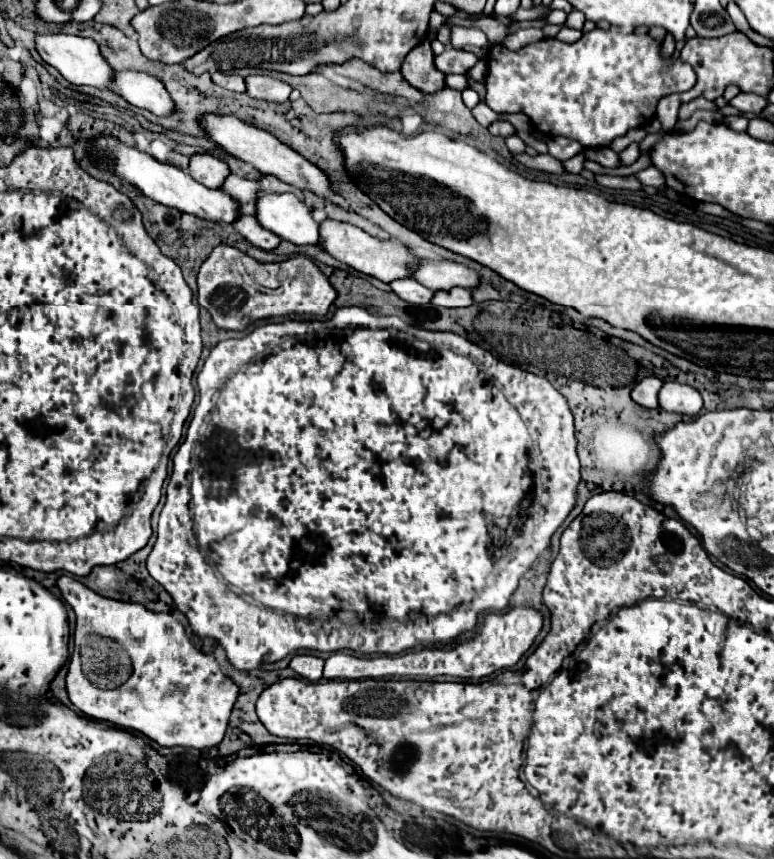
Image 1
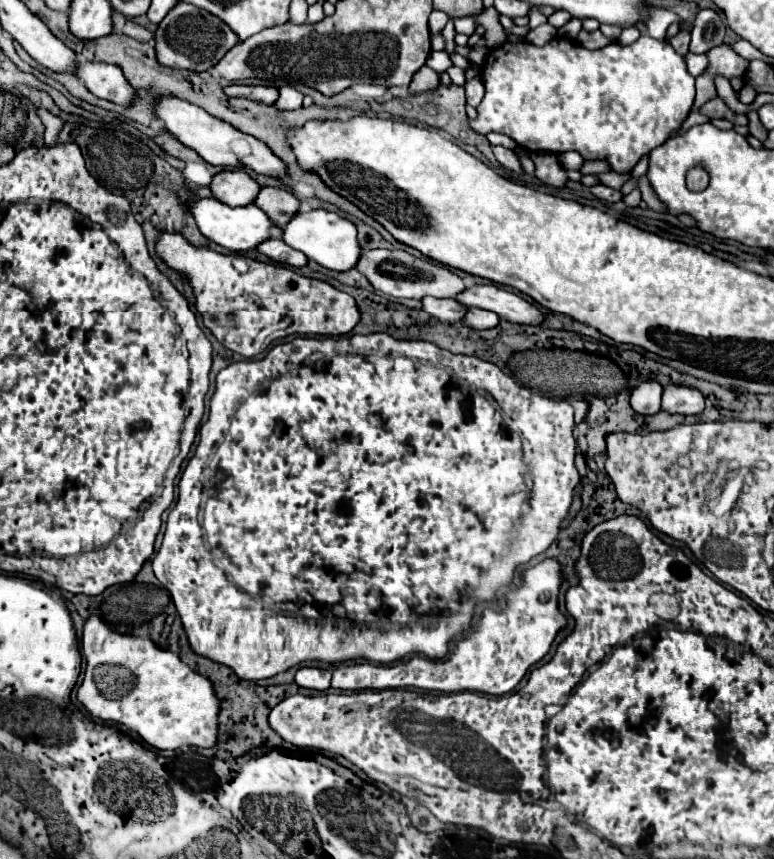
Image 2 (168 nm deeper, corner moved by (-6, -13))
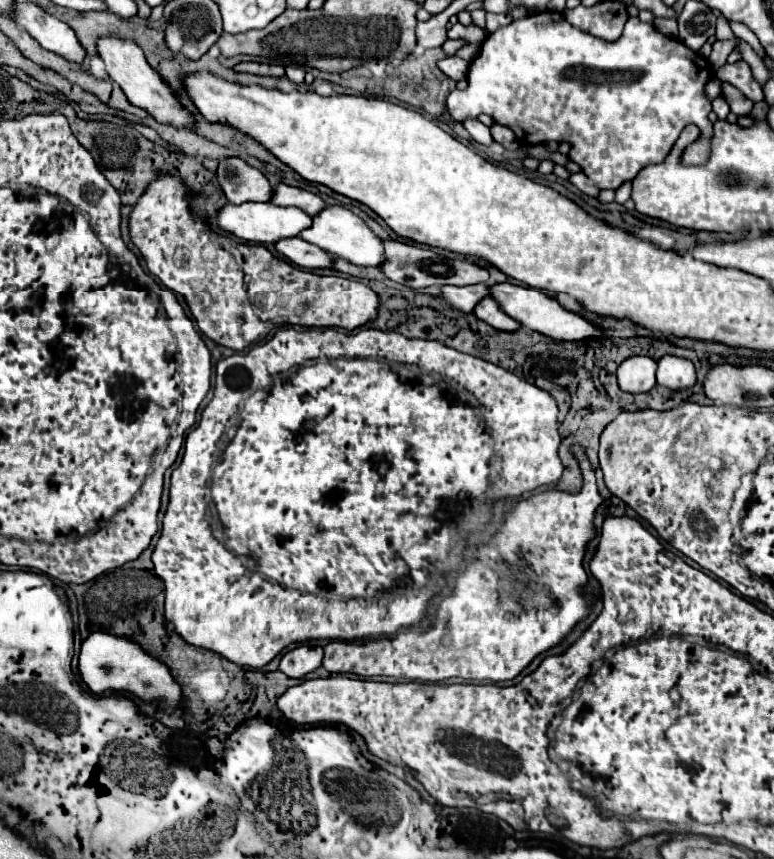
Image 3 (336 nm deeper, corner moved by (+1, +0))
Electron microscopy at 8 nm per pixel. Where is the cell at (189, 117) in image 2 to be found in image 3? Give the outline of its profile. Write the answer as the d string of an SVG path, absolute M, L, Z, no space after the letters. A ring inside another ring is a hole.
M99 37L97 39L97 53L103 59L109 77L123 89L129 103L133 103L135 107L145 109L159 123L169 123L169 125L175 125L175 127L191 129L193 115L187 109L181 107L177 97L171 93L169 85L159 77L159 73L155 73L155 69L149 67L141 47L135 41L119 39L119 37Z

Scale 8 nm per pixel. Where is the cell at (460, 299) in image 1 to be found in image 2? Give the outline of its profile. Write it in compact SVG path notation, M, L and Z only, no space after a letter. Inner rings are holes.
M468 308L462 322L470 328L476 328L476 330L482 330L482 328L494 328L498 324L498 316L488 312L488 310L482 310L482 308Z

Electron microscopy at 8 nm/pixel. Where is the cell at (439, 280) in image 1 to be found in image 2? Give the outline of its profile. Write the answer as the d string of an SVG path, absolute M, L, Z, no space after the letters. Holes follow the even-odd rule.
M474 284L454 298L464 306L492 310L500 318L518 324L542 324L542 312L528 304L514 292L498 288L494 284Z

